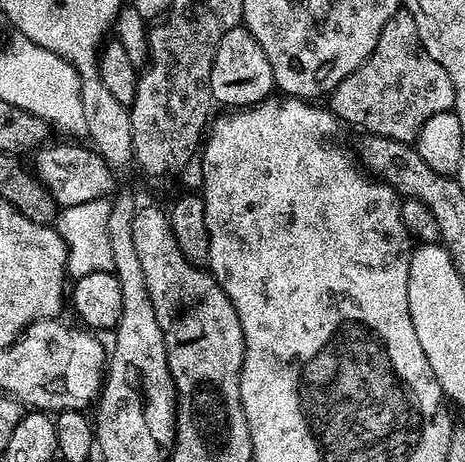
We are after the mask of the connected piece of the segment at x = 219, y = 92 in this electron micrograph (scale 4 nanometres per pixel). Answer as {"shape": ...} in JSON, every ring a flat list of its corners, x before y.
{"shape":[[245,25,228,29,228,33,220,37,220,45,216,45,216,57,212,61,210,92,215,104,223,103,226,109,254,107,271,98,274,90,272,65,268,65,268,57,264,49,260,49,260,41,252,37]]}

